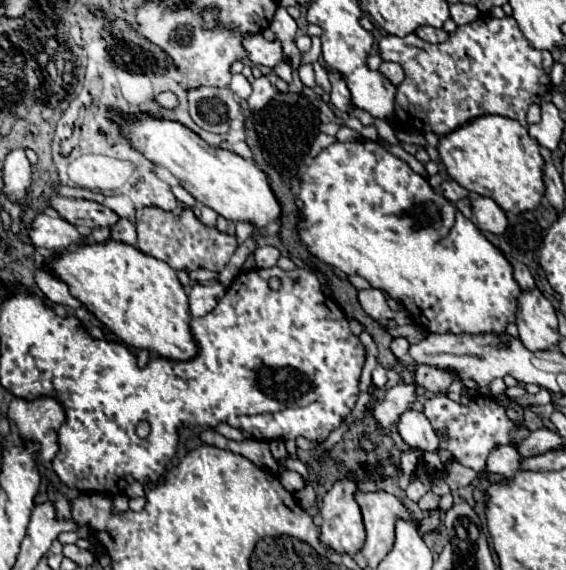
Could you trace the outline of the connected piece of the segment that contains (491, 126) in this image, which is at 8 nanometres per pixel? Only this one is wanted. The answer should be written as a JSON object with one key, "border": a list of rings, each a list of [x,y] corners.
{"border":[[[475,117],[463,127],[441,135],[437,151],[451,179],[455,179],[467,191],[475,191],[483,197],[493,197],[493,201],[503,211],[529,211],[539,205],[545,193],[543,157],[539,155],[539,145],[535,139],[529,137],[525,127],[509,117]]]}

